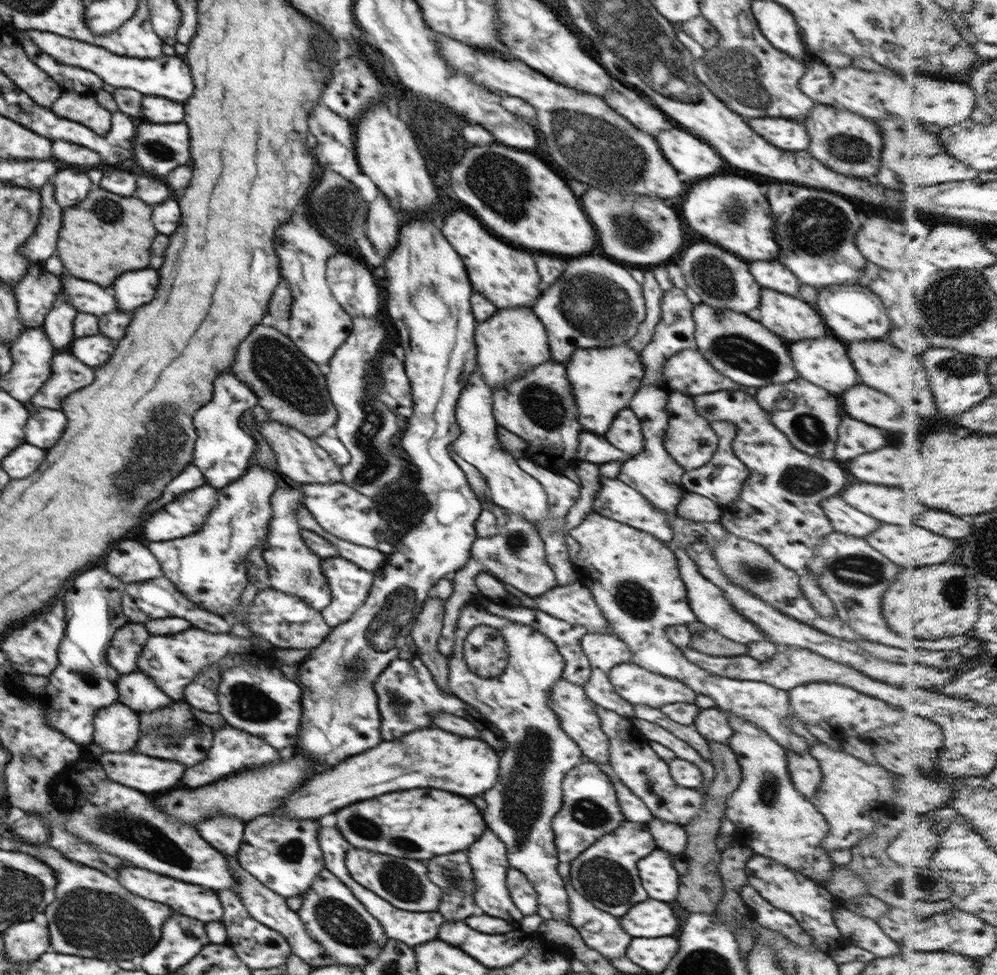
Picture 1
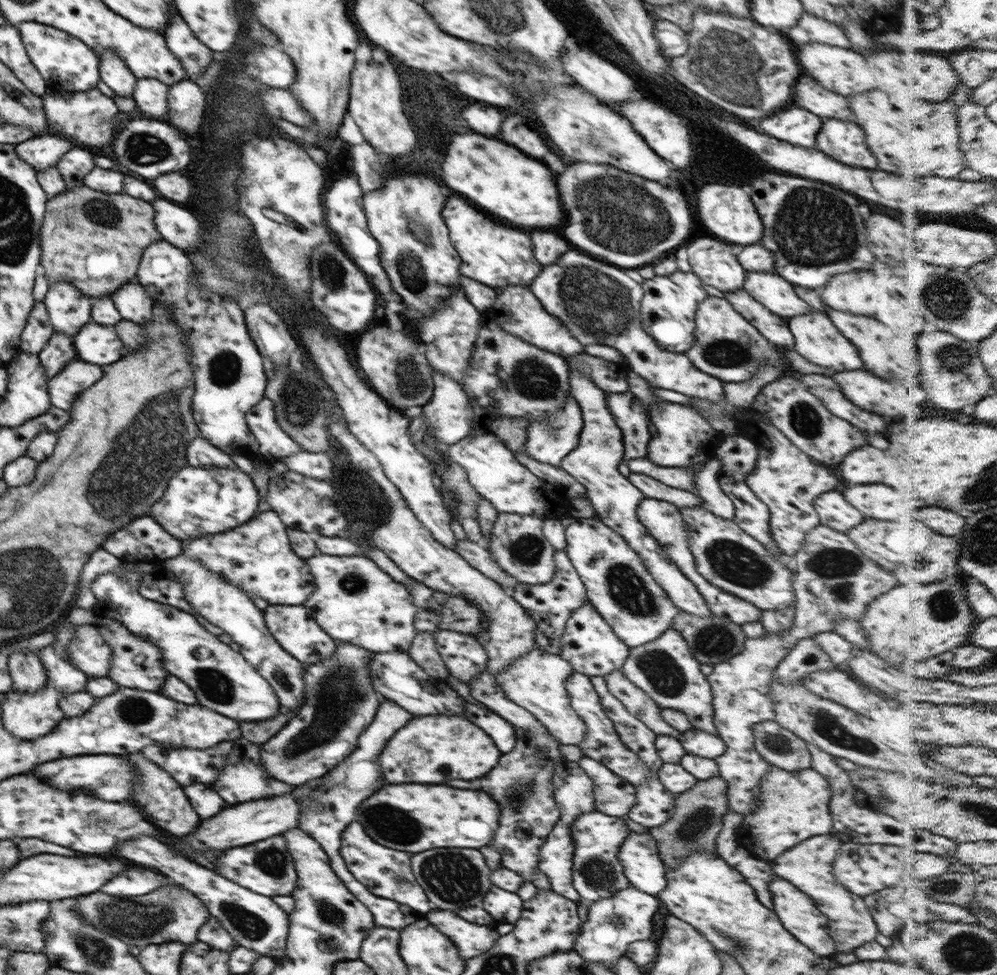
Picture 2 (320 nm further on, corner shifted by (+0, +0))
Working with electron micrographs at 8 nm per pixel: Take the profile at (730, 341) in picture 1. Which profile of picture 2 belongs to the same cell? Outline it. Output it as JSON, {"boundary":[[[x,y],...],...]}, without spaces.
{"boundary":[[[709,296],[695,312],[695,342],[685,355],[702,372],[718,378],[723,383],[746,382],[762,367],[773,364],[784,374],[788,370],[784,355],[772,345],[723,297]]]}

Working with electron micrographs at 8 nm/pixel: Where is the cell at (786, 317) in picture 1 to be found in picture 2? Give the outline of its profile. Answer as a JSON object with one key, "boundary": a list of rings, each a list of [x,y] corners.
{"boundary":[[[746,271],[746,280],[741,288],[772,314],[792,318],[810,312],[810,306],[796,296],[794,286],[778,274]]]}

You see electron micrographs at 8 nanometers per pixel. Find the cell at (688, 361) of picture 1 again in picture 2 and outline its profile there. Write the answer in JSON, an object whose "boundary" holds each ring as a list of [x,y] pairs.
{"boundary":[[[566,252],[552,266],[544,266],[532,281],[530,290],[542,306],[568,326],[570,334],[582,346],[602,344],[623,355],[632,372],[655,388],[666,388],[691,398],[718,402],[725,398],[723,382],[698,370],[685,353],[662,350],[641,327],[643,288],[616,266],[598,262],[580,252]]]}

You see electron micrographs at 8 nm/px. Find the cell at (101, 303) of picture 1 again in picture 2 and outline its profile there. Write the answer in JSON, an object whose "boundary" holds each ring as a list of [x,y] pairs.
{"boundary":[[[64,282],[49,285],[43,303],[54,331],[72,338],[80,333],[83,326],[90,322],[92,298],[86,298],[85,294]]]}

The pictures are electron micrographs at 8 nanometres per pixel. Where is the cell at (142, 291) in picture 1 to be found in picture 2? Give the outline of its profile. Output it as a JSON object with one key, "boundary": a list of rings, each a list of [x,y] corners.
{"boundary":[[[124,284],[112,294],[115,307],[124,320],[146,326],[152,320],[152,300],[140,284]]]}

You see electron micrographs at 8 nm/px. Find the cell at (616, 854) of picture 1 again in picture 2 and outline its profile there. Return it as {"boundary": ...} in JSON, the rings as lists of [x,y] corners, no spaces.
{"boundary":[[[602,812],[580,814],[571,824],[573,852],[573,885],[582,899],[589,902],[610,898],[617,890],[630,887],[617,857],[624,839],[631,833],[626,822],[620,817],[607,816]]]}

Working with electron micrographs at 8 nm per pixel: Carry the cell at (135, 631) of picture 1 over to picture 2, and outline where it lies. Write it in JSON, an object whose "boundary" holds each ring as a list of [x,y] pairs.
{"boundary":[[[78,625],[65,650],[69,661],[88,677],[107,677],[111,667],[112,649],[95,625]]]}

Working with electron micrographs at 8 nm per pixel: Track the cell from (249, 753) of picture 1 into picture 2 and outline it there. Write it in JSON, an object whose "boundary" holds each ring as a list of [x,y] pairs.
{"boundary":[[[240,738],[236,739],[232,754],[222,770],[222,776],[214,782],[214,790],[228,802],[228,804],[240,804],[248,800],[258,800],[260,798],[272,798],[272,796],[282,796],[292,790],[292,786],[276,782],[274,778],[268,778],[269,774],[264,772],[262,762],[260,762],[260,745],[250,743],[250,741]]]}

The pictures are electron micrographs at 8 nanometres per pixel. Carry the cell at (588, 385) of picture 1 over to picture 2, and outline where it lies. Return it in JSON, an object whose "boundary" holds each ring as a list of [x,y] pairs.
{"boundary":[[[580,372],[570,374],[572,376],[569,380],[571,384],[569,392],[580,405],[583,414],[583,427],[578,446],[562,459],[560,467],[586,488],[587,498],[594,507],[596,517],[608,528],[620,534],[628,546],[639,554],[646,570],[678,609],[696,616],[712,616],[711,610],[707,607],[706,601],[697,591],[696,586],[688,580],[687,576],[682,574],[678,566],[664,552],[660,543],[647,531],[647,528],[637,517],[639,504],[645,495],[636,486],[632,486],[627,477],[618,471],[618,465],[624,460],[625,448],[622,431],[614,422],[614,417],[606,404],[607,393],[600,390],[588,376],[582,376]]]}

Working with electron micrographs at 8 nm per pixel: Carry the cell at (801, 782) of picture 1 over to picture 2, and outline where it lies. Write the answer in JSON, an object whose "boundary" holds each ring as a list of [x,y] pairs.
{"boundary":[[[775,720],[752,725],[752,732],[756,751],[771,765],[787,771],[811,767],[811,753],[806,742]]]}

